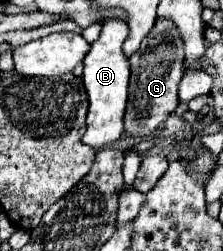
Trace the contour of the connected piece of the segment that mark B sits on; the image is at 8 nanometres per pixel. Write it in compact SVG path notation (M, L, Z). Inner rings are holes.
M108 19L102 23L100 37L92 43L88 55L84 57L84 87L88 91L90 107L86 119L86 133L82 143L90 145L92 149L114 145L124 135L124 111L126 111L126 97L128 97L128 77L130 77L130 63L122 53L122 43L128 35L128 27L122 19Z

